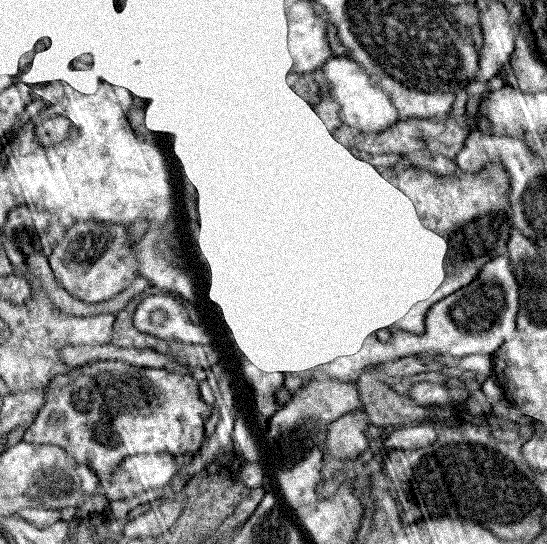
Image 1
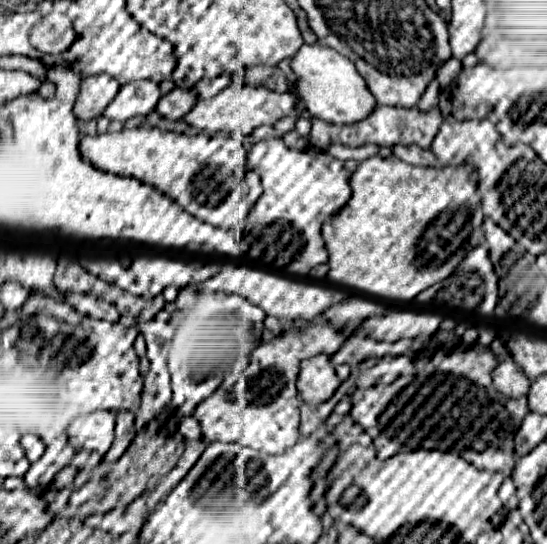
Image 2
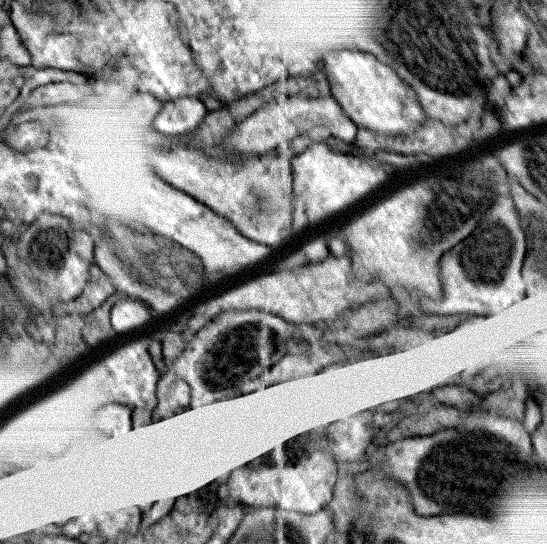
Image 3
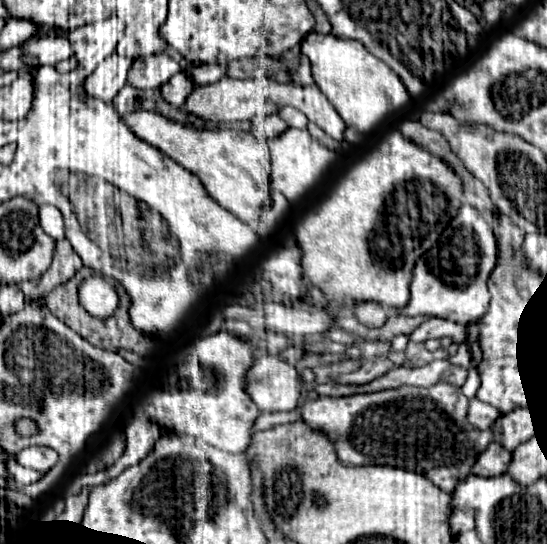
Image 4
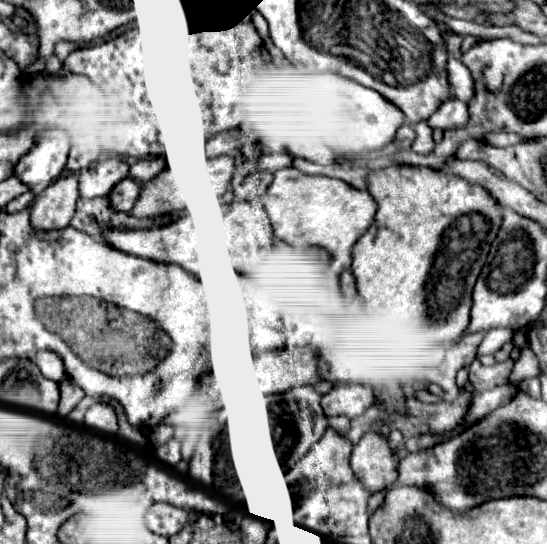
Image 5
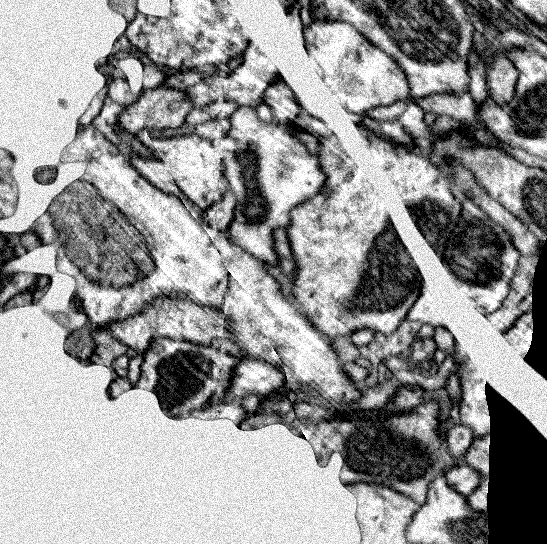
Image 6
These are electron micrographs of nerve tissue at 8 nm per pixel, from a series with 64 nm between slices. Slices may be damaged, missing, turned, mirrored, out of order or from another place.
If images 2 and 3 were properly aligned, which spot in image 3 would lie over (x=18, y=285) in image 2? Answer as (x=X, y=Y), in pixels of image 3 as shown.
(x=53, y=345)

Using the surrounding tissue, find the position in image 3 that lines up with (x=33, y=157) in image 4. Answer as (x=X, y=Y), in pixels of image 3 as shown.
(x=58, y=183)

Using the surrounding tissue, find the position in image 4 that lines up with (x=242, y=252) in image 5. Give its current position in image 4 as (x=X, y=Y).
(x=239, y=191)

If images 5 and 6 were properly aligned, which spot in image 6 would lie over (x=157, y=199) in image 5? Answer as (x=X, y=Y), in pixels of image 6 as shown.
(x=159, y=107)

